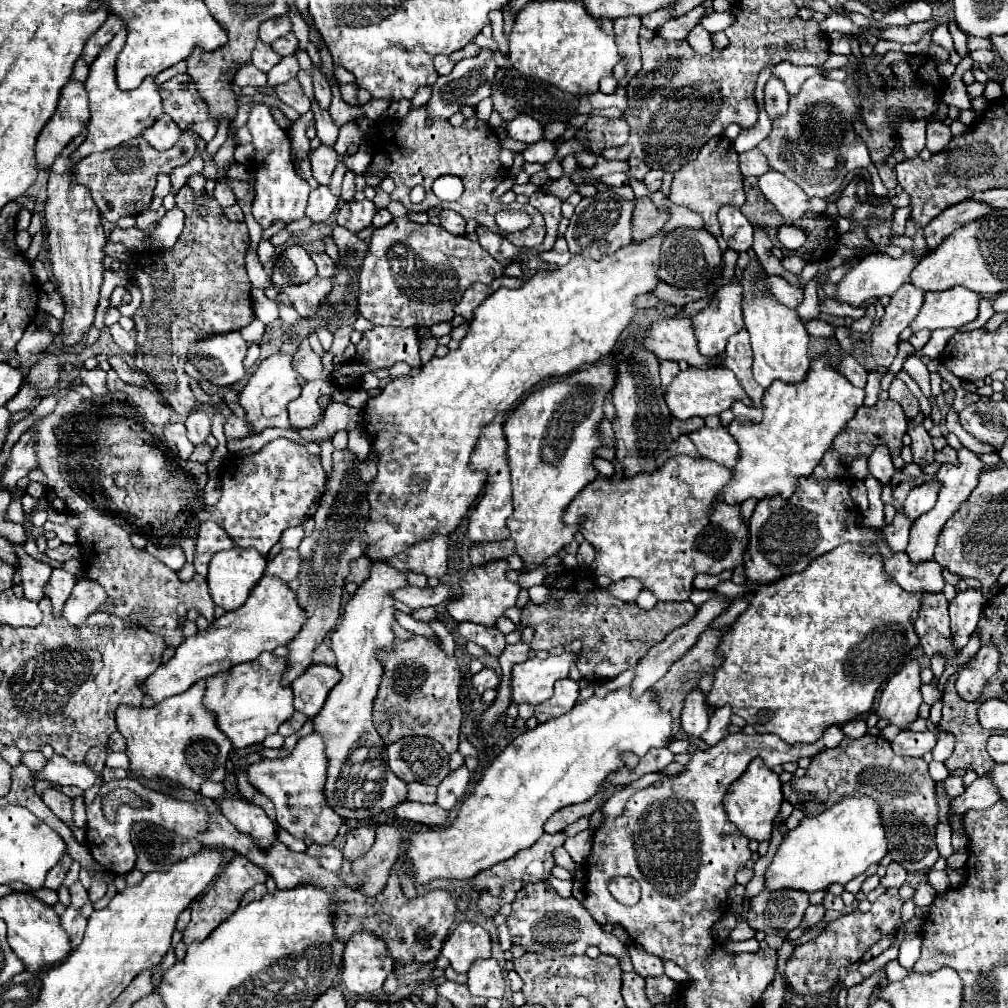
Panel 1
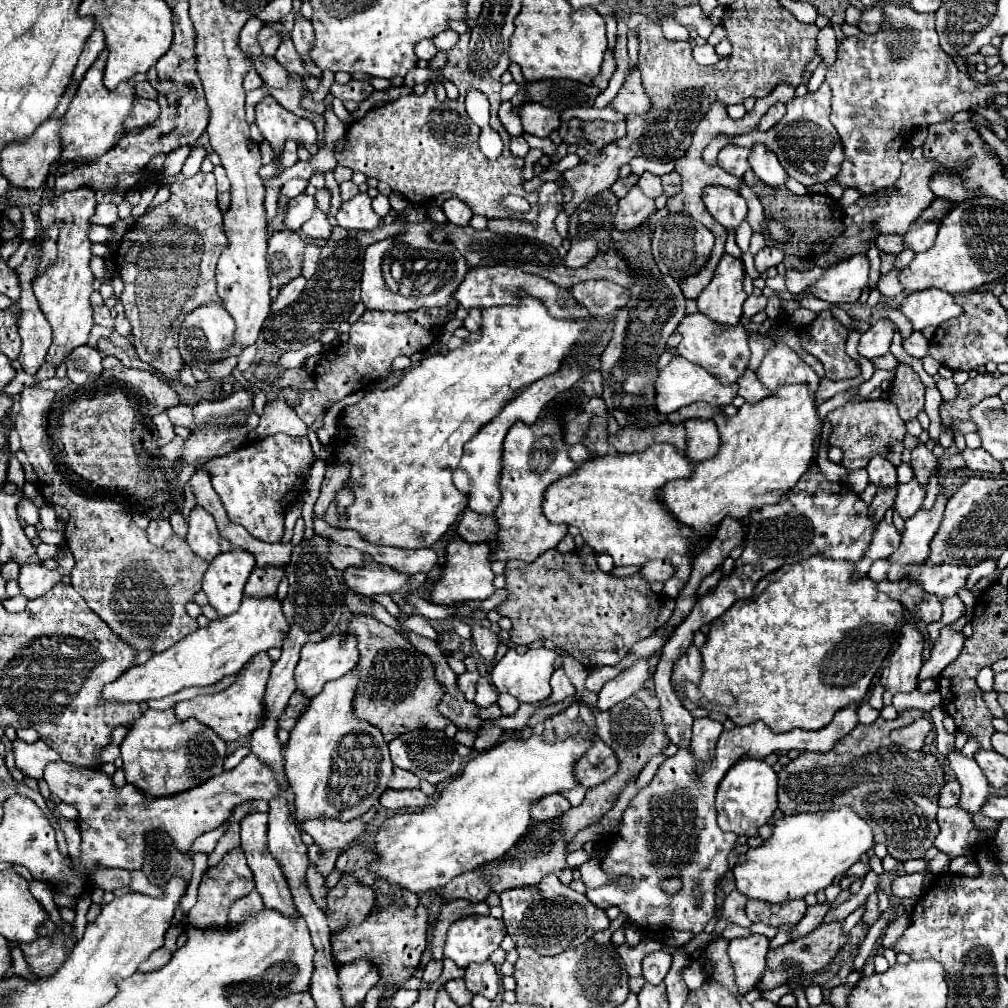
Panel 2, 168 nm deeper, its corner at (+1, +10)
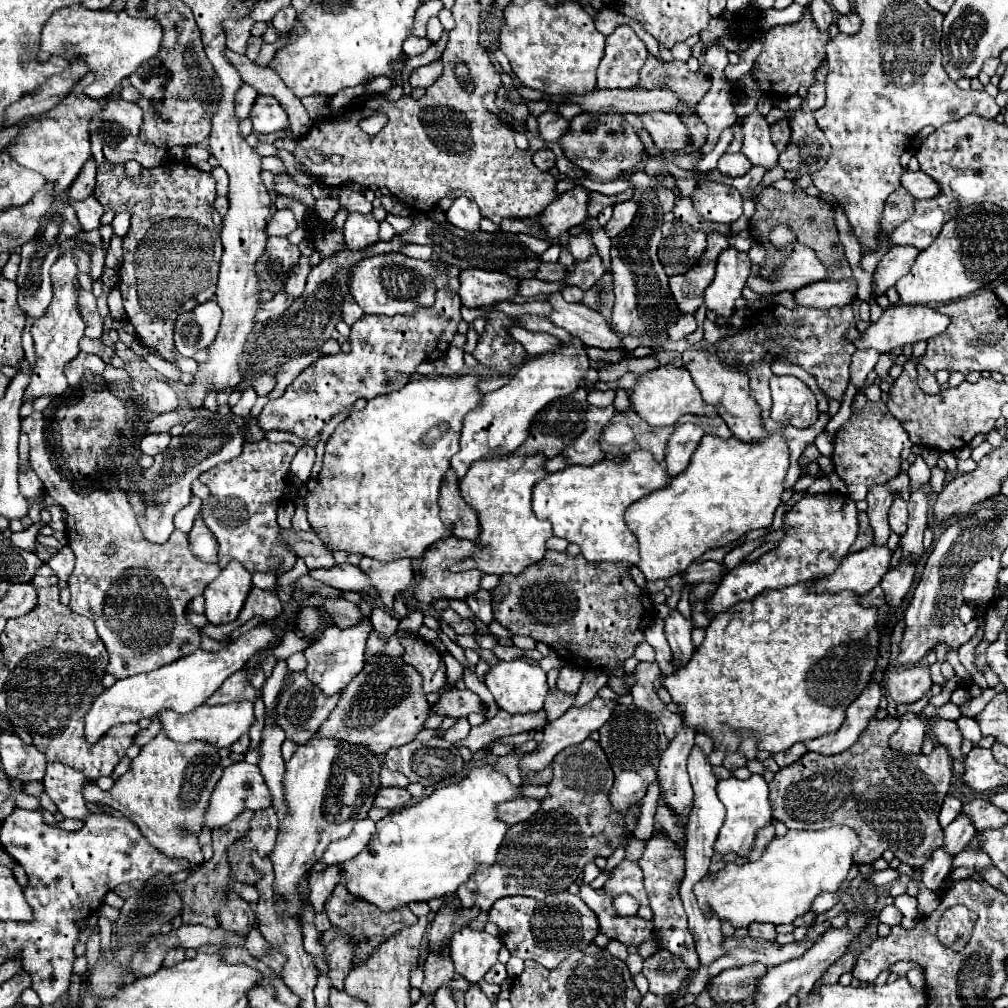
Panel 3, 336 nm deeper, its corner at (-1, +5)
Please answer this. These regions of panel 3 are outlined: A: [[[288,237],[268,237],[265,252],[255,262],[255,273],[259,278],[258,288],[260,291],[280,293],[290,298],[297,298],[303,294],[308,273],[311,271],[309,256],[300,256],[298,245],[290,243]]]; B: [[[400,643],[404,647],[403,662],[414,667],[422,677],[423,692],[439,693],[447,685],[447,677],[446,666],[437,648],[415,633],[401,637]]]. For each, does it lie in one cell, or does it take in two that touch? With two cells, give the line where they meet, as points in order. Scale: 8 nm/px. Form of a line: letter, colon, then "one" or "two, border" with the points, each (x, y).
A: two, border (300, 256), (282, 285), (281, 291)
B: one

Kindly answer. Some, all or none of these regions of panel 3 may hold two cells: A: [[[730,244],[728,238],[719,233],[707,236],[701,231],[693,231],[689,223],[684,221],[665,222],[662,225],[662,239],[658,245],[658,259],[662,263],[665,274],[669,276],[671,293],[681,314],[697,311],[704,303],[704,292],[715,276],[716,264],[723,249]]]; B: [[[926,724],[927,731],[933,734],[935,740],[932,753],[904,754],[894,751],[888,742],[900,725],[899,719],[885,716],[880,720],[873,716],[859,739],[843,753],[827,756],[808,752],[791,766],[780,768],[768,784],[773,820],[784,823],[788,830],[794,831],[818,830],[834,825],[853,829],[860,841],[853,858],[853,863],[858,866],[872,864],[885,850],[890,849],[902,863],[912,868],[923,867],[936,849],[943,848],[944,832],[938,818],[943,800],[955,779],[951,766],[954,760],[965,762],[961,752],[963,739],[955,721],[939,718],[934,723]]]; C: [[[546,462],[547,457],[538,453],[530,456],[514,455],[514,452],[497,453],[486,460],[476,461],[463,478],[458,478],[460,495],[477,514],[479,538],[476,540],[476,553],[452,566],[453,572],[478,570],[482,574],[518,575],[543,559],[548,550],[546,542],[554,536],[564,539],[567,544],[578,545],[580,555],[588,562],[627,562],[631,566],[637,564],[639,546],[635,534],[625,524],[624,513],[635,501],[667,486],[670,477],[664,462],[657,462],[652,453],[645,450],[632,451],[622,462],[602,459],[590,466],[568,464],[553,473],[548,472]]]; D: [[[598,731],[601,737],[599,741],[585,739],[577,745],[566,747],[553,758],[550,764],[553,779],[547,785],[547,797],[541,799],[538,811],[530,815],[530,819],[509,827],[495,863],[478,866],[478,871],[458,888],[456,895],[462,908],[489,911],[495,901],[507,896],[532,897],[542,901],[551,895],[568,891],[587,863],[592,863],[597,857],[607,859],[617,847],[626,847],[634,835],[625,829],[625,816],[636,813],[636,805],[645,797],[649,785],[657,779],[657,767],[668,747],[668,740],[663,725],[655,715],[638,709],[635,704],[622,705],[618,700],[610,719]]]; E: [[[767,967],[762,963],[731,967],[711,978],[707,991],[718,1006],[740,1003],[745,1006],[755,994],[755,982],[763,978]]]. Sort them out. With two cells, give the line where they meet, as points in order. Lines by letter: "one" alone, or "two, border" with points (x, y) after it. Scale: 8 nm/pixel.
A: two, border (708, 236), (705, 240), (705, 248), (698, 261), (688, 270), (669, 277)
B: two, border (935, 743), (941, 743), (954, 759)
C: two, border (550, 474), (541, 478), (532, 487), (531, 508), (539, 519), (550, 522), (554, 535)
D: two, border (598, 741), (613, 773), (613, 782), (606, 795), (611, 807), (623, 811), (636, 804)
E: one

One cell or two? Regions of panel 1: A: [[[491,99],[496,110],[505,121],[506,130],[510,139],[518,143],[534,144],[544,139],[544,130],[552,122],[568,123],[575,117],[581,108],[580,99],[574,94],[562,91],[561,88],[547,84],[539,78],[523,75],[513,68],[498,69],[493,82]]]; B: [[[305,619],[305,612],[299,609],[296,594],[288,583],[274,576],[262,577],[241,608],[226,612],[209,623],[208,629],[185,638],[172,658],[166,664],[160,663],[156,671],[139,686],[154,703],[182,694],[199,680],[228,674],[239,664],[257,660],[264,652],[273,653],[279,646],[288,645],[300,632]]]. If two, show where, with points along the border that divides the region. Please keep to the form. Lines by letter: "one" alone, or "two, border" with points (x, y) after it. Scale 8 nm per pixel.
A: two, border (505, 121), (512, 119), (518, 114), (527, 114), (534, 117), (544, 127)
B: one

